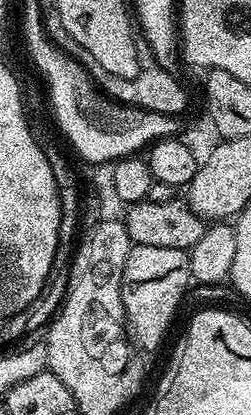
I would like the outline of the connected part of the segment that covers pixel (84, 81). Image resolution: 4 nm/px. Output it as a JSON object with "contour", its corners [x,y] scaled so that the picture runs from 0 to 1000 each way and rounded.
{"contour":[[[163,41],[151,48],[84,48],[84,77],[124,77],[116,116],[139,116],[139,135],[155,135],[155,149],[135,159],[151,181],[159,176],[187,190],[179,212],[195,224],[195,260],[211,272],[215,296],[247,335],[267,335],[299,354],[303,371],[335,390],[371,398],[482,386],[494,376],[582,359],[614,340],[661,337],[701,325],[701,282],[446,241],[398,219],[363,181],[287,135],[251,125],[203,125],[203,116],[171,106],[179,87],[155,87],[155,63],[167,55]]]}

